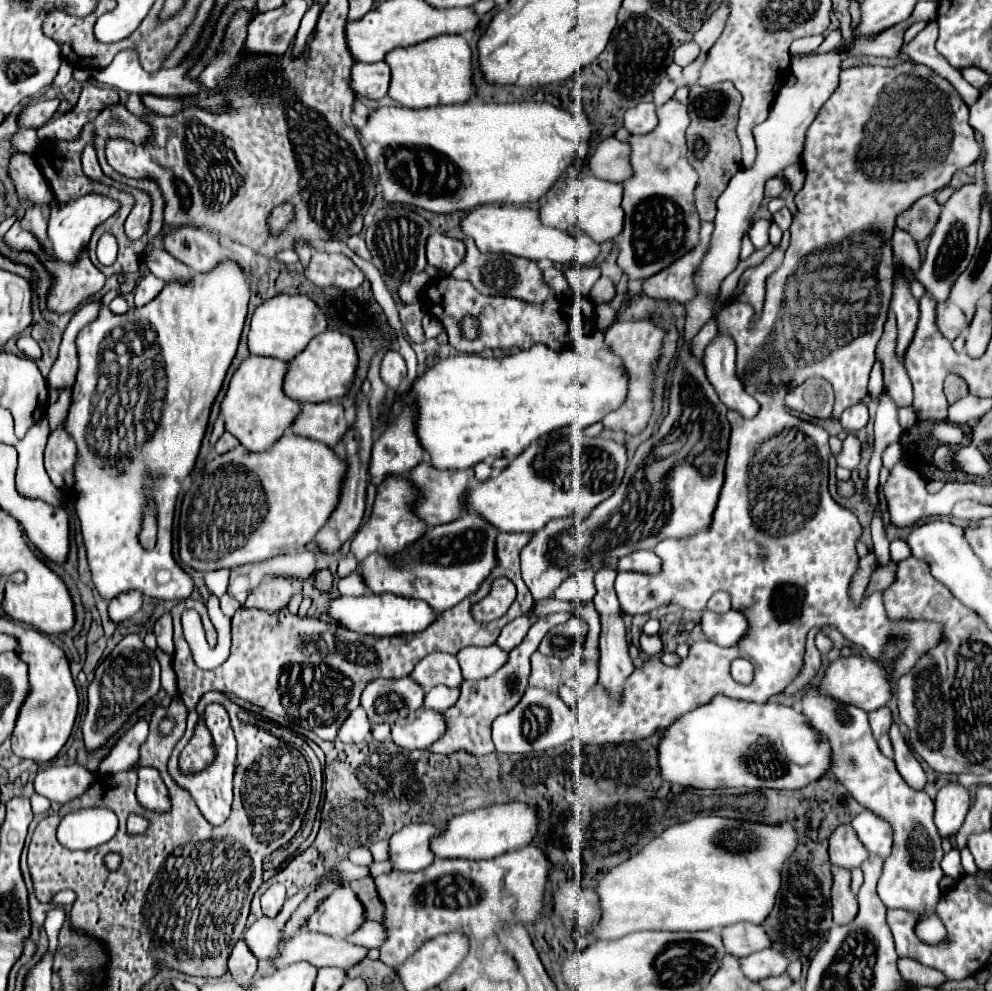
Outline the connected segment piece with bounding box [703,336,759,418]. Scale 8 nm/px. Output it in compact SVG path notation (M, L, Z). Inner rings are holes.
M717 336L705 348L705 372L721 402L729 410L737 410L743 418L753 418L759 412L759 402L743 390L735 376L735 342L729 336Z

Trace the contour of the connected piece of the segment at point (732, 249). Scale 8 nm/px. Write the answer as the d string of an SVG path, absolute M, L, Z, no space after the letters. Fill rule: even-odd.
M831 50L827 54L807 56L791 62L791 72L797 78L793 88L781 88L771 110L769 118L761 122L753 136L757 142L757 158L751 168L739 170L725 192L717 200L717 218L715 218L715 232L711 246L703 258L703 264L695 276L695 284L699 292L719 292L721 280L731 274L739 264L739 252L741 252L741 238L747 232L753 214L759 210L763 200L763 186L769 178L781 174L787 166L801 162L803 152L803 138L807 134L807 128L815 120L819 108L827 102L827 98L833 94L833 90L839 84L839 64L845 58L839 50Z

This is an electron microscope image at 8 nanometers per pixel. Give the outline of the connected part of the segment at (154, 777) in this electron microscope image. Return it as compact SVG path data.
M139 768L137 782L137 802L151 812L167 812L171 810L169 790L155 768Z

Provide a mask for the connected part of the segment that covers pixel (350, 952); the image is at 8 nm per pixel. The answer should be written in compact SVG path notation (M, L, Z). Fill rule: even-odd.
M303 934L293 936L287 942L279 944L279 958L273 958L275 968L307 960L313 966L337 966L337 968L353 968L367 956L369 948L351 944L347 940L335 940L327 934Z

